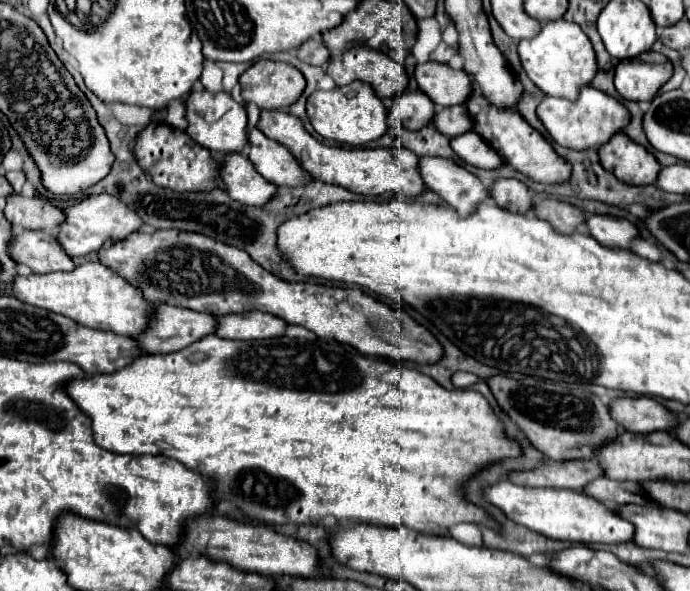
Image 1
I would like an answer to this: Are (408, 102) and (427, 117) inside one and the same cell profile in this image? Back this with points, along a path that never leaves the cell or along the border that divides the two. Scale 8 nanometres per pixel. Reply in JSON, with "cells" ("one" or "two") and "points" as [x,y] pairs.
{"cells":"one","points":[[413,100]]}

